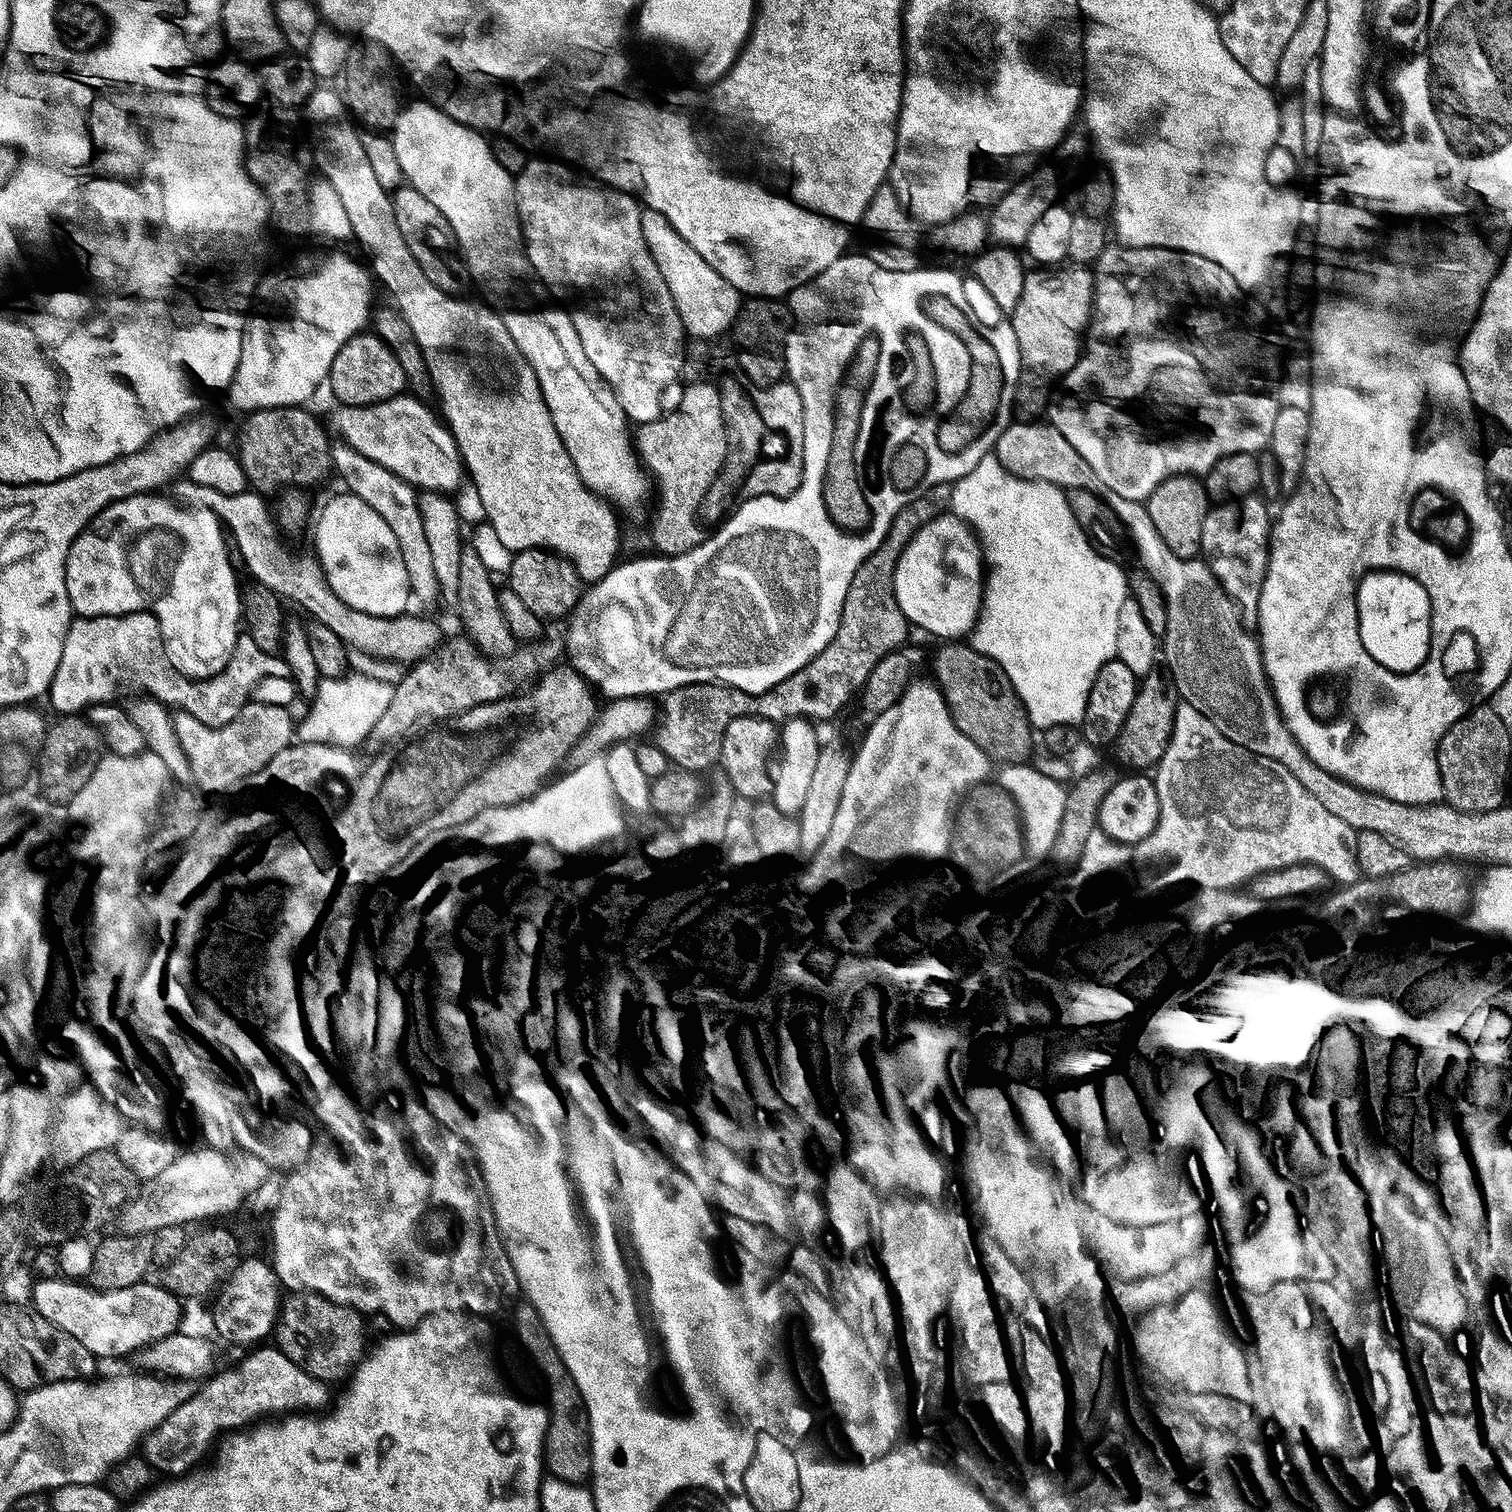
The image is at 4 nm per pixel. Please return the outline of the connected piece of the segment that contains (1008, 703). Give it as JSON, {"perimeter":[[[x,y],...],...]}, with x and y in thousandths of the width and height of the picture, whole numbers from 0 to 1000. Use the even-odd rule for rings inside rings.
{"perimeter":[[[624,425],[621,428],[619,437],[622,438],[622,445],[618,452],[624,460],[634,483],[636,483],[636,485],[639,485],[639,488],[642,488],[644,493],[659,506],[677,506],[679,500],[683,499],[684,482],[681,472],[677,469],[674,459],[669,456],[667,446],[640,425]]]}

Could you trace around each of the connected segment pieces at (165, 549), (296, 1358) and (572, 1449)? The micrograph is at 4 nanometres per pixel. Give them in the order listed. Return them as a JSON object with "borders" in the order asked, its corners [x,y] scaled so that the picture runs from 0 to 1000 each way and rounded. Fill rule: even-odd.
{"borders":[[[[99,327],[93,329],[87,328],[85,331],[77,331],[76,333],[73,333],[65,341],[61,343],[60,347],[57,350],[57,354],[50,356],[49,361],[46,364],[46,369],[44,374],[44,388],[46,390],[48,404],[53,409],[60,407],[85,407],[87,405],[101,405],[101,407],[104,409],[104,411],[107,414],[107,422],[110,427],[110,433],[112,435],[112,438],[118,444],[120,444],[122,442],[122,362],[130,362],[130,360],[135,360],[135,357],[138,357],[138,360],[140,360],[140,362],[146,362],[146,359],[149,356],[149,352],[146,347],[146,343],[141,339],[137,339],[133,336],[122,336],[113,330],[109,329],[109,331],[107,331],[106,329],[106,327]],[[85,347],[90,347],[90,349],[93,349],[93,352],[87,352],[87,349],[85,349]]],[[[196,854],[187,860],[185,872],[181,882],[182,891],[185,892],[194,903],[218,917],[229,913],[244,894],[243,878],[240,868],[222,862],[208,854]]],[[[345,860],[342,862],[341,868],[340,876],[343,885],[347,888],[350,895],[348,896],[354,902],[361,916],[362,948],[360,954],[360,968],[362,973],[367,978],[374,979],[378,981],[386,981],[392,975],[392,946],[388,927],[385,925],[385,919],[382,918],[380,909],[377,909],[377,906],[374,905],[374,901],[372,901],[372,896],[369,896],[369,890],[364,884],[364,881],[358,870],[356,869],[355,865],[349,860]],[[361,915],[362,915],[362,918]]]]}

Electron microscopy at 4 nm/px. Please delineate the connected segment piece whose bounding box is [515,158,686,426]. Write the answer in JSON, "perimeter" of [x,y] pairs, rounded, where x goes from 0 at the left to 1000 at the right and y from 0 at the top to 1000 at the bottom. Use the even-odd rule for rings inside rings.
{"perimeter":[[[357,104],[360,106],[352,106],[344,116],[341,117],[341,120],[341,138],[344,142],[344,150],[347,155],[347,163],[349,168],[349,172],[352,174],[352,179],[357,185],[377,204],[378,212],[382,218],[382,224],[385,224],[385,229],[396,244],[396,247],[402,252],[402,254],[407,258],[407,262],[411,266],[411,271],[415,274],[419,281],[432,280],[433,278],[437,277],[439,270],[439,261],[442,256],[446,251],[449,252],[451,249],[451,241],[454,237],[454,220],[452,214],[446,202],[446,197],[443,194],[443,189],[440,189],[440,184],[438,184],[438,179],[435,179],[435,173],[433,173],[433,168],[430,168],[430,163],[427,163],[427,157],[425,155],[425,136],[420,130],[410,127],[399,122],[397,119],[376,110],[368,104]]]}

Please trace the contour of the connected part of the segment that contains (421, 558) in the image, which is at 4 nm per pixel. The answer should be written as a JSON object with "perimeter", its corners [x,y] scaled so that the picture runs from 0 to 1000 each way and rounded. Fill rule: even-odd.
{"perimeter":[[[227,292],[220,294],[220,309],[222,314],[225,314],[228,317],[228,320],[230,322],[228,323],[232,327],[239,329],[239,332],[242,332],[242,335],[245,335],[245,337],[247,337],[247,340],[251,340],[255,345],[255,348],[261,351],[261,356],[263,356],[263,364],[266,364],[266,372],[269,372],[269,380],[272,388],[272,397],[286,399],[288,396],[292,396],[291,386],[290,380],[287,378],[284,358],[282,356],[282,348],[279,345],[276,323],[266,315],[261,315],[250,306],[241,303],[239,300]]]}

